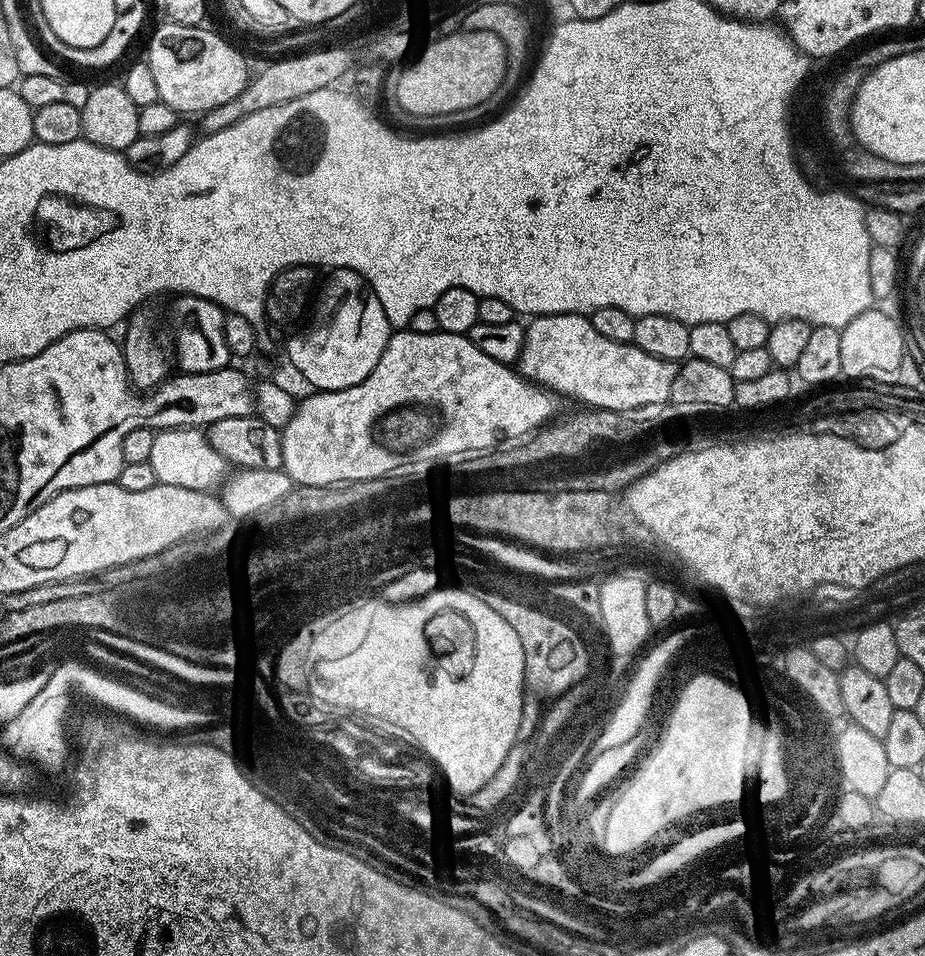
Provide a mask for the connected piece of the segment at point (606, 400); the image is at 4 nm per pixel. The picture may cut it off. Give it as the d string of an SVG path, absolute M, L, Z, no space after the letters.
M546 314L534 316L527 321L524 329L524 349L518 361L518 371L533 384L547 388L557 397L569 396L577 400L578 405L589 409L605 408L610 411L628 413L636 404L661 401L667 405L670 401L670 386L674 386L674 378L678 364L674 360L659 360L654 354L646 354L637 344L610 342L603 334L594 330L588 316L578 314Z

